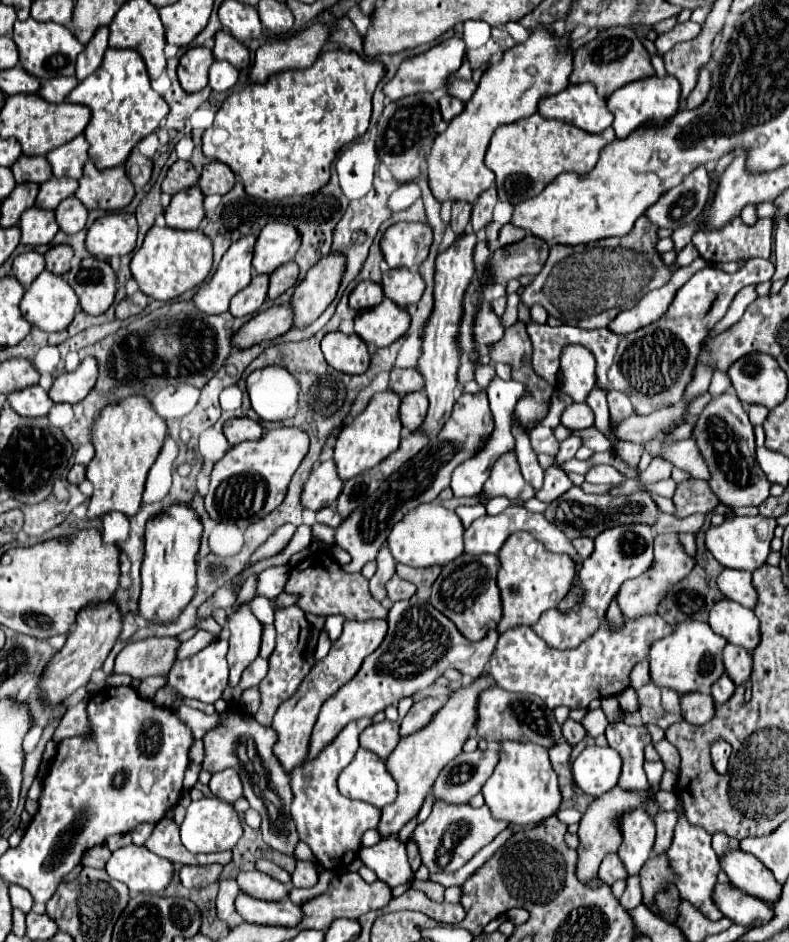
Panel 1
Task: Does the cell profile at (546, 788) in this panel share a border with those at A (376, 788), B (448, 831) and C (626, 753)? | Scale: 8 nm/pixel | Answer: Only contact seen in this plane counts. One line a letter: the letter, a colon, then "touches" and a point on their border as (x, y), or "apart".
A: apart
B: touches (494, 816)
C: apart

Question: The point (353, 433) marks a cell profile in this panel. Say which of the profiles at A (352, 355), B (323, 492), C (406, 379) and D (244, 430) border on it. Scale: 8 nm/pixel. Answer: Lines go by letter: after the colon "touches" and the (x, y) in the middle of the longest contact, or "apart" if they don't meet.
A: apart
B: touches (336, 470)
C: touches (395, 392)
D: apart

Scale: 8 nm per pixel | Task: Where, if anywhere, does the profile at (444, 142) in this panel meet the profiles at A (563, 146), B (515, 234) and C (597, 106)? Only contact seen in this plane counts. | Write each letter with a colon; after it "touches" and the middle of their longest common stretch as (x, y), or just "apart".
A: touches (490, 140)
B: apart
C: touches (550, 95)

